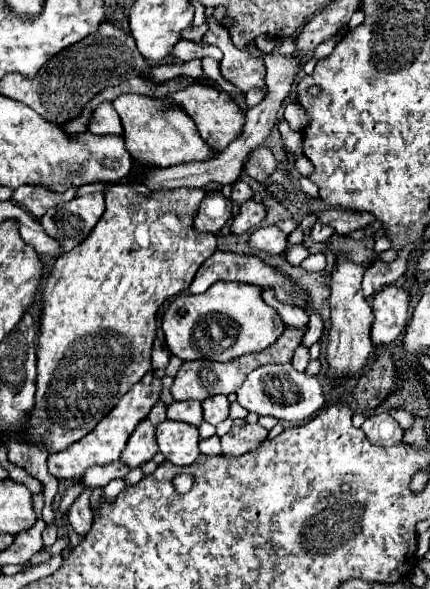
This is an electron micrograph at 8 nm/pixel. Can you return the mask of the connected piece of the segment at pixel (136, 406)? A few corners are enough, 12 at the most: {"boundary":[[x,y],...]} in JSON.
{"boundary":[[146,373],[76,445],[48,457],[48,471],[76,481],[120,459],[134,427],[160,399]]}

